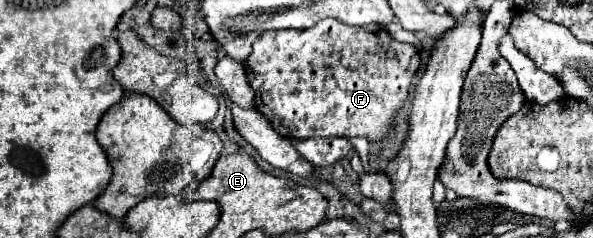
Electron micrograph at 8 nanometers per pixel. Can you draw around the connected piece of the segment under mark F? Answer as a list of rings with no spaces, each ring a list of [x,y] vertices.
[[[328,18],[328,22],[318,22],[316,26],[312,26],[308,30],[292,30],[292,28],[288,28],[288,30],[266,30],[254,42],[250,58],[248,58],[248,62],[244,62],[244,68],[246,68],[248,82],[250,82],[250,86],[256,92],[254,106],[272,122],[272,126],[278,130],[280,136],[284,136],[284,138],[298,138],[298,140],[306,140],[306,138],[330,138],[330,136],[340,136],[340,138],[362,136],[362,138],[366,138],[370,142],[370,146],[378,146],[382,150],[384,144],[386,144],[386,140],[388,140],[388,136],[396,128],[396,112],[406,104],[412,78],[416,76],[416,72],[420,68],[420,56],[418,56],[418,50],[412,44],[404,44],[404,42],[394,40],[380,26],[366,26],[366,28],[360,26],[358,28],[358,26],[348,26],[344,22],[336,22],[336,18]]]

